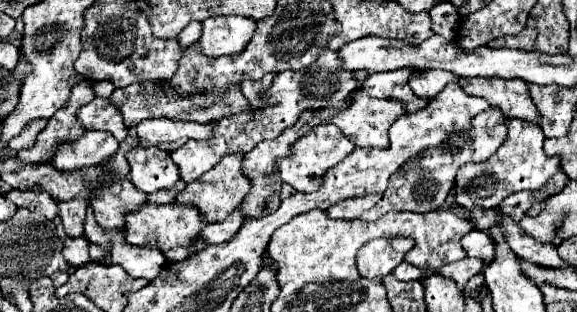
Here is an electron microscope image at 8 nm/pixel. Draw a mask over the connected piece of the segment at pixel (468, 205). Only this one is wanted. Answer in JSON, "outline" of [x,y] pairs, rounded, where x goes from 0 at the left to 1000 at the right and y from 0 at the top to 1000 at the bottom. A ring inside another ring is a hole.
{"outline":[[[887,378],[877,381],[880,439],[867,465],[867,478],[835,522],[808,522],[794,542],[790,561],[790,651],[804,670],[818,670],[818,657],[832,663],[860,663],[887,619],[898,612],[932,612],[946,580],[971,548],[971,510],[950,503],[939,478],[943,426],[932,401],[915,388]]]}

